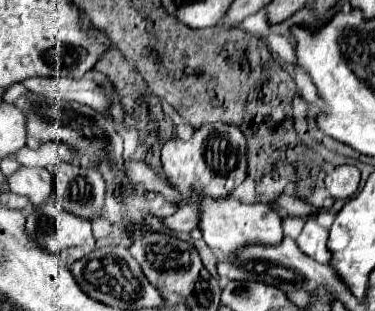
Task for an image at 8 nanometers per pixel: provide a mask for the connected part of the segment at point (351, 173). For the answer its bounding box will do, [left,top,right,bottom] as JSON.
[325,165,359,199]

